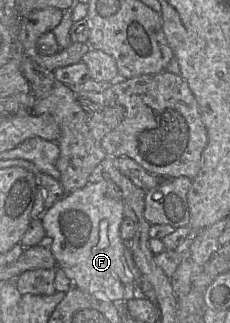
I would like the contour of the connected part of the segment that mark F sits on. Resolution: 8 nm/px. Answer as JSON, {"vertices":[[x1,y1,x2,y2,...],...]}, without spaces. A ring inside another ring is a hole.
{"vertices":[[88,182,84,187,65,194,46,209,40,221,51,239,50,251,60,267,70,279,73,287,99,295,112,303,123,304,138,295,136,283,125,262,126,242,121,238,120,226,125,218,121,200,108,194,105,182]]}

